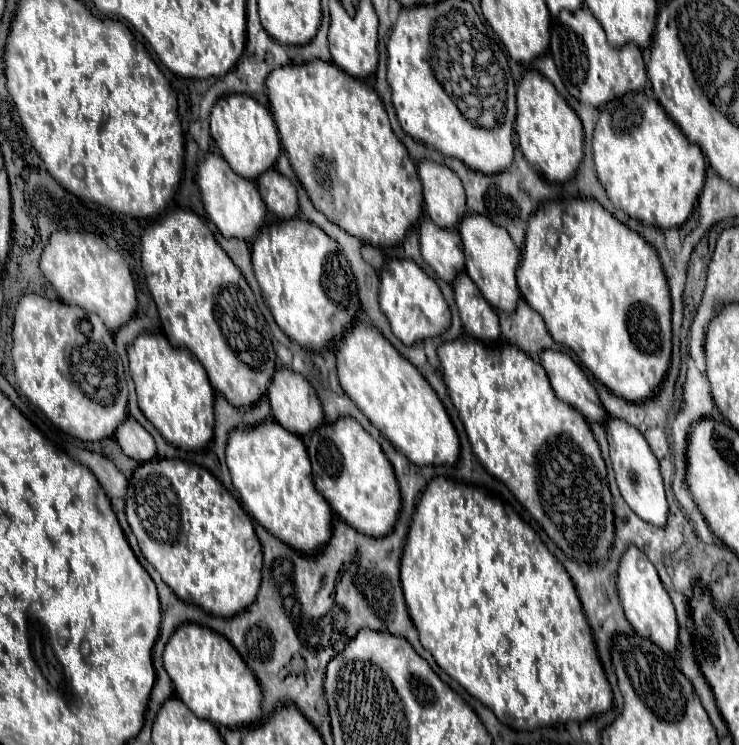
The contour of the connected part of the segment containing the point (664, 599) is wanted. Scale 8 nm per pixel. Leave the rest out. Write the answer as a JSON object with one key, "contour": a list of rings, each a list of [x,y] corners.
{"contour":[[[630,546],[622,560],[620,560],[620,568],[618,568],[618,594],[624,606],[624,614],[628,618],[628,622],[632,624],[632,628],[642,636],[642,638],[650,638],[656,646],[662,646],[662,650],[666,652],[674,652],[676,644],[678,644],[678,622],[676,622],[676,612],[672,606],[672,600],[668,596],[668,592],[664,590],[660,576],[656,572],[656,568],[652,566],[652,562],[648,560],[648,556],[636,548]]]}

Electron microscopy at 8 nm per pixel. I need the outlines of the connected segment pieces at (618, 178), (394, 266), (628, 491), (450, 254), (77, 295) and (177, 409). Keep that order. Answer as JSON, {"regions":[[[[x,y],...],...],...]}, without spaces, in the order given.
{"regions":[[[[630,92],[622,98],[616,98],[614,102],[608,102],[602,108],[600,120],[596,124],[592,146],[598,180],[616,208],[624,210],[630,218],[636,218],[642,224],[664,230],[680,226],[688,220],[704,184],[706,160],[702,150],[684,136],[684,132],[670,120],[656,98],[648,98],[646,92]]],[[[392,258],[380,270],[380,308],[386,314],[392,332],[406,344],[414,344],[422,338],[442,334],[450,326],[450,310],[438,288],[438,284],[424,274],[424,270],[406,258]]],[[[610,416],[604,422],[604,426],[606,426],[608,442],[610,442],[612,468],[616,472],[616,482],[618,482],[618,488],[620,488],[626,504],[642,520],[646,520],[654,526],[664,526],[666,518],[668,518],[668,502],[666,502],[666,494],[664,494],[662,476],[658,470],[658,460],[654,458],[646,438],[634,426],[630,426],[628,422],[624,422],[620,418]]],[[[424,214],[418,226],[418,236],[424,260],[442,280],[452,282],[452,278],[464,270],[462,240],[458,238],[458,230],[440,228]]],[[[78,230],[50,234],[50,240],[40,256],[40,270],[54,286],[62,302],[100,316],[112,332],[126,324],[136,310],[136,288],[126,260],[120,252],[108,248],[108,244],[96,234]]],[[[142,332],[128,346],[128,360],[138,394],[138,406],[156,426],[156,430],[164,436],[164,440],[182,450],[204,448],[214,434],[214,388],[198,358],[194,358],[194,354],[190,354],[190,350],[186,348],[174,348],[162,332]]]]}

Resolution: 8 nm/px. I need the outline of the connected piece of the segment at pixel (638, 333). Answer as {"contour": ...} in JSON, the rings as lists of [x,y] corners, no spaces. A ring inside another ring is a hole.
{"contour":[[[578,196],[562,202],[544,202],[528,220],[516,278],[526,302],[546,318],[552,338],[568,346],[610,392],[628,402],[646,400],[656,392],[666,376],[672,352],[670,294],[656,250],[638,232],[616,220],[594,198]],[[552,228],[558,232],[556,246],[546,244],[546,234]]]}

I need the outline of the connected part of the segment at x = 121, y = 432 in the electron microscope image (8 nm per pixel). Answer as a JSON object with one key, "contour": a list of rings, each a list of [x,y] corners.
{"contour":[[[126,418],[118,430],[116,430],[116,440],[120,444],[120,448],[124,450],[126,456],[130,456],[136,462],[148,462],[156,456],[156,444],[154,438],[142,428],[140,422],[136,422],[136,418]]]}

